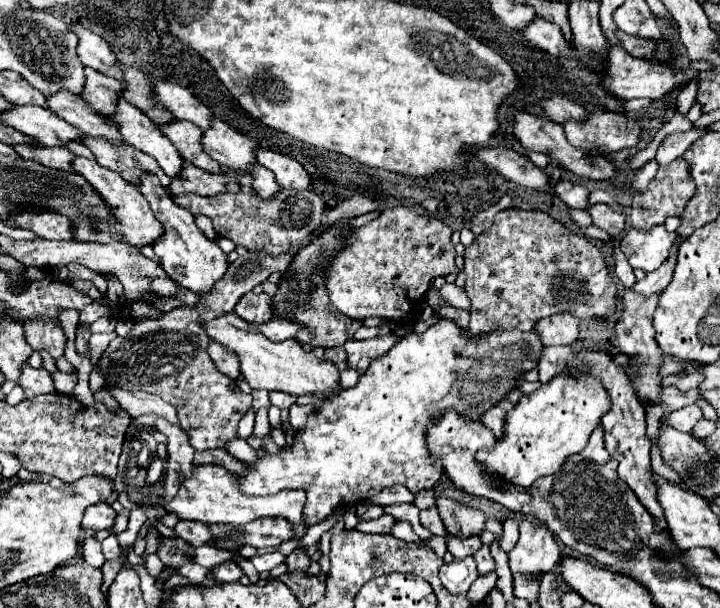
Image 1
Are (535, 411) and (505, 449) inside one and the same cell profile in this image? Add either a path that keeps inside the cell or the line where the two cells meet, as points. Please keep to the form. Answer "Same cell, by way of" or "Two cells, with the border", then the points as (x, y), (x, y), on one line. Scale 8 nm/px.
Same cell, by way of (519, 412)

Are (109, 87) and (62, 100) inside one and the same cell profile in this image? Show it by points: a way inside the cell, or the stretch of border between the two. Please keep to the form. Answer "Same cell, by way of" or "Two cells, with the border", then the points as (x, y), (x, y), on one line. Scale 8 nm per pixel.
Two cells, with the border (77, 95), (77, 97), (81, 98), (81, 101), (85, 102), (85, 105), (89, 106), (89, 109), (94, 109), (98, 114), (103, 115)

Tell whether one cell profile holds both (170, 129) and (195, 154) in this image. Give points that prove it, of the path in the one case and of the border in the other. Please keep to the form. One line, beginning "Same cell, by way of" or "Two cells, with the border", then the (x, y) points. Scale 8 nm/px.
Same cell, by way of (183, 142)

